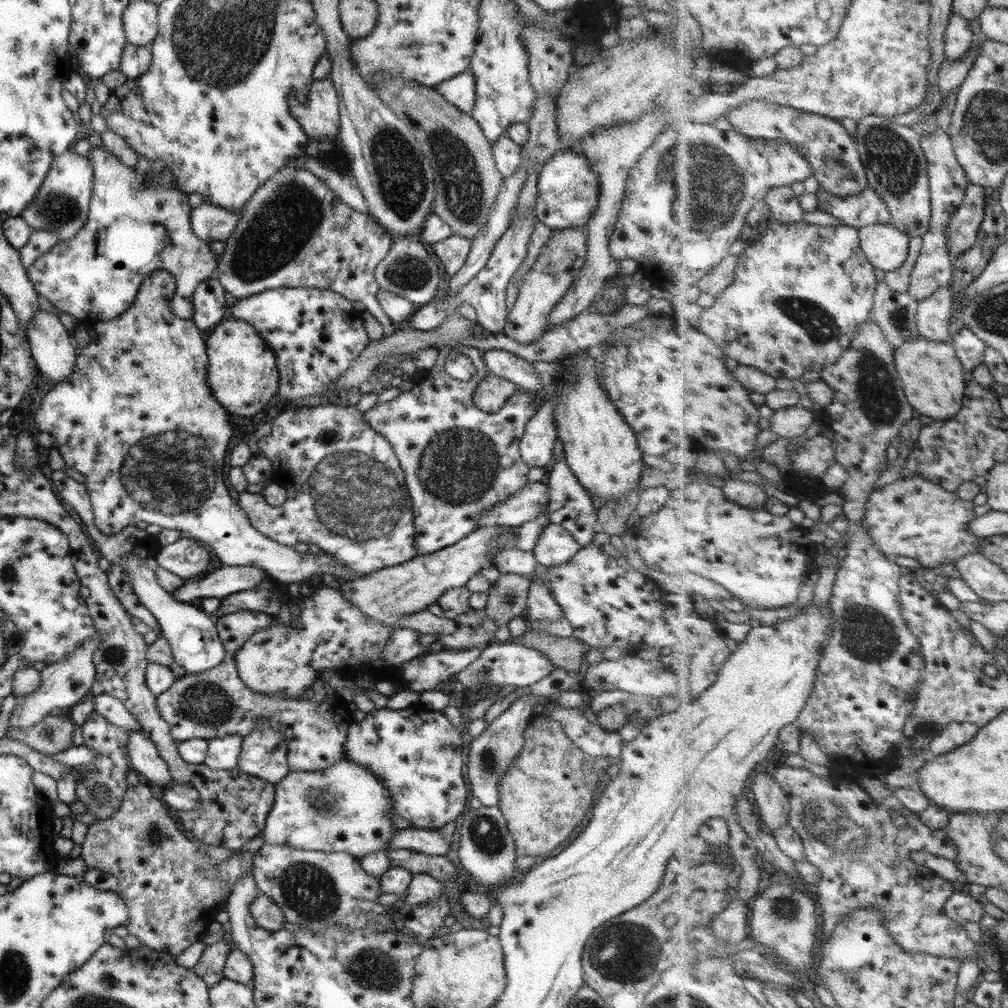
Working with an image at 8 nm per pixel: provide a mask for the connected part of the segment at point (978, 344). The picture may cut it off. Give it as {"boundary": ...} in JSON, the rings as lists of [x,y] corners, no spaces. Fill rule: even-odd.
{"boundary":[[[957,327],[952,336],[952,345],[965,370],[972,372],[980,364],[984,364],[988,344],[969,328]]]}

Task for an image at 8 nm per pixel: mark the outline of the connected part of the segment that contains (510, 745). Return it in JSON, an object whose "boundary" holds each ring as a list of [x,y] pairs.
{"boundary":[[[526,692],[521,698],[517,698],[510,704],[509,708],[500,713],[491,724],[477,738],[469,742],[469,752],[467,752],[467,782],[471,796],[477,798],[481,806],[497,807],[499,803],[499,785],[501,777],[507,772],[508,766],[517,758],[522,751],[523,731],[527,727],[530,714],[533,710],[537,698]]]}

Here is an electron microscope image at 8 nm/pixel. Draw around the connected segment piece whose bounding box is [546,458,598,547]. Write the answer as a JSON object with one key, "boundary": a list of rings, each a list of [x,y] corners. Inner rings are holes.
{"boundary":[[[563,458],[553,465],[546,480],[549,499],[546,517],[549,522],[564,528],[580,547],[591,543],[593,535],[598,530],[596,513],[593,511],[593,506],[586,490],[577,482]]]}

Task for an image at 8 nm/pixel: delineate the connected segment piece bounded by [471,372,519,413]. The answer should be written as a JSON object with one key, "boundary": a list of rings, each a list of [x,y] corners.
{"boundary":[[[486,372],[481,382],[475,387],[471,397],[475,407],[486,413],[497,411],[511,391],[519,391],[511,383],[509,380]]]}

